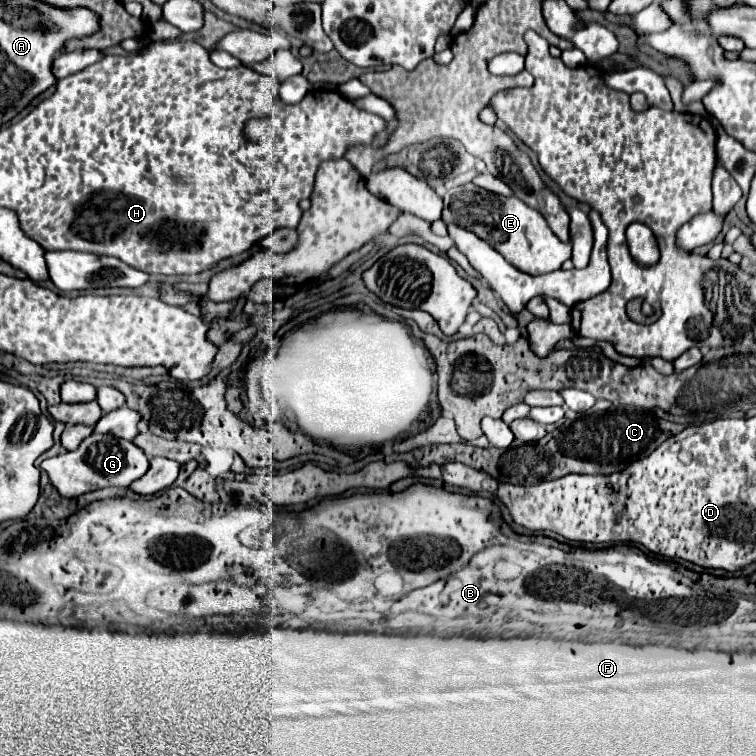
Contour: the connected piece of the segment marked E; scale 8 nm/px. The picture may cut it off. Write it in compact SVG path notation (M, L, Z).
M463 184L447 190L443 196L443 220L459 224L465 230L475 232L491 248L495 248L503 258L525 274L549 274L561 268L565 260L571 258L571 244L561 242L545 218L531 206L523 204L515 196L501 196L487 192L475 184Z

